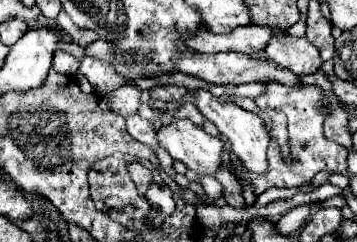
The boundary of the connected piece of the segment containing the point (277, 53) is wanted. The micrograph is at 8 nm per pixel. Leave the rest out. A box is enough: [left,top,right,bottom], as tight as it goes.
[263,28,323,74]

